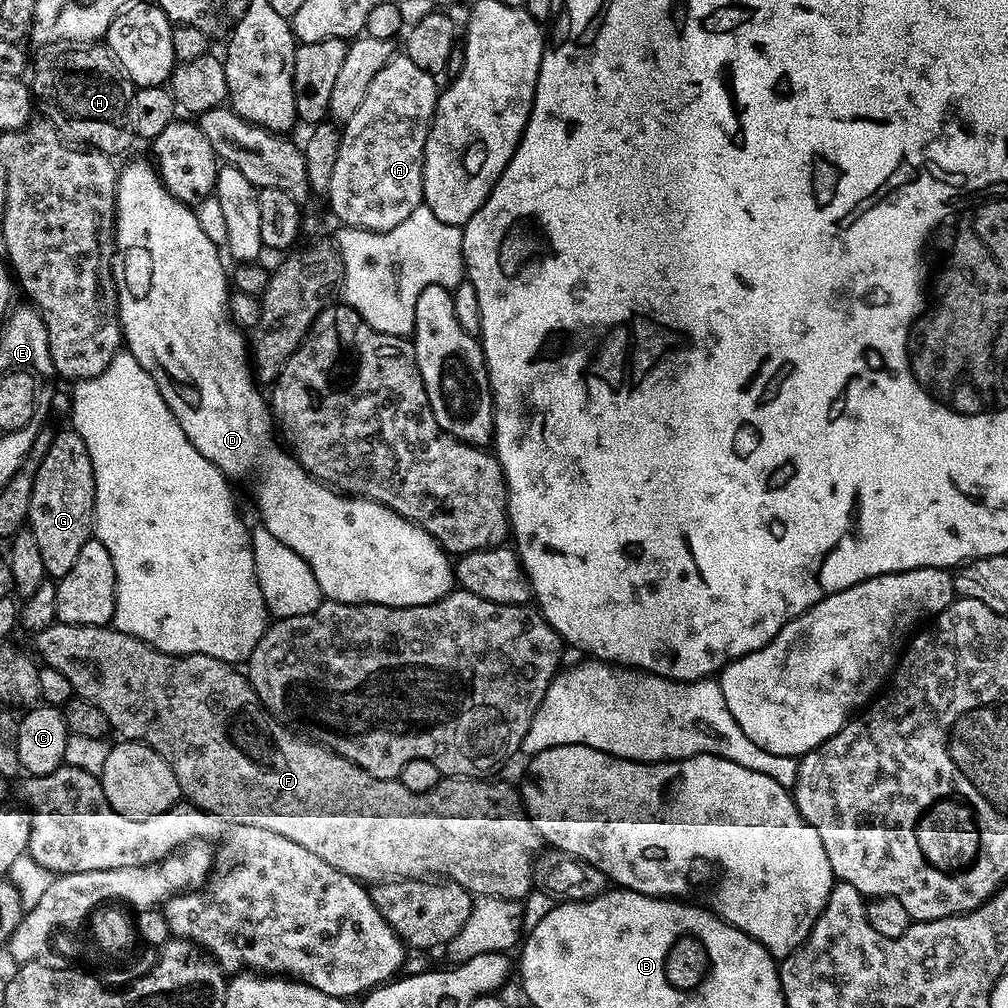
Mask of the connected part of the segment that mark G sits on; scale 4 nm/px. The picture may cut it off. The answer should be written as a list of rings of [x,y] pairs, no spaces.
[[[75,430],[67,431],[57,431],[52,437],[50,450],[36,471],[28,511],[27,527],[38,541],[44,571],[52,578],[64,576],[78,562],[78,554],[89,547],[96,514],[96,483],[86,442]]]

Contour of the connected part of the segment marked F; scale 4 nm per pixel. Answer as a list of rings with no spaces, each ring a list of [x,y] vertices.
[[[54,623],[49,628],[43,628],[40,632],[35,633],[31,637],[32,644],[36,647],[35,655],[39,657],[41,661],[47,667],[53,668],[54,670],[60,671],[63,676],[70,681],[73,693],[79,699],[85,700],[86,702],[94,702],[94,706],[98,706],[98,710],[102,710],[102,714],[106,714],[108,719],[108,727],[113,733],[121,732],[123,739],[128,742],[139,742],[141,744],[149,744],[154,752],[157,752],[162,760],[168,763],[169,768],[174,770],[174,778],[176,779],[176,787],[182,793],[189,805],[195,806],[200,809],[201,812],[209,812],[210,814],[218,814],[224,820],[227,820],[234,824],[245,824],[246,826],[262,826],[262,830],[274,830],[274,834],[282,834],[282,838],[290,838],[290,842],[298,842],[298,846],[306,846],[306,850],[310,850],[318,858],[322,858],[322,862],[328,863],[330,866],[334,866],[334,870],[342,870],[342,874],[350,874],[350,878],[359,880],[368,886],[375,886],[378,884],[386,884],[389,882],[395,882],[397,880],[422,880],[425,878],[443,878],[444,880],[453,880],[458,886],[462,886],[466,891],[471,892],[473,897],[478,896],[493,896],[494,898],[506,898],[507,900],[519,900],[523,901],[525,896],[528,895],[534,888],[532,882],[532,863],[536,860],[538,853],[542,848],[542,841],[540,836],[536,832],[536,827],[532,825],[532,819],[528,817],[528,813],[524,811],[524,802],[519,791],[516,792],[508,784],[491,784],[488,778],[444,778],[441,779],[440,783],[437,784],[434,790],[429,792],[411,792],[406,790],[406,786],[400,784],[399,779],[394,780],[383,780],[382,778],[374,778],[366,770],[362,770],[354,762],[350,762],[346,758],[342,758],[336,752],[331,752],[329,748],[323,748],[320,744],[317,744],[307,738],[301,738],[299,735],[293,733],[291,728],[284,727],[279,720],[274,719],[269,712],[266,710],[266,706],[258,698],[258,694],[252,688],[252,684],[248,680],[247,675],[239,667],[228,664],[224,660],[218,658],[210,658],[206,654],[190,654],[189,656],[173,656],[171,652],[159,652],[154,646],[150,646],[146,642],[142,642],[136,636],[131,636],[125,632],[120,632],[115,626],[105,626],[99,628],[98,626],[78,626],[77,624],[62,624]]]

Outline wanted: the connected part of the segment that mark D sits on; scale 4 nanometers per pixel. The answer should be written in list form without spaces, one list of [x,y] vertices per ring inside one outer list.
[[[147,159],[132,160],[128,165],[121,167],[118,172],[116,182],[116,261],[112,263],[112,269],[116,275],[116,293],[118,294],[118,310],[120,311],[120,327],[122,329],[122,340],[128,351],[134,358],[138,358],[138,366],[154,378],[166,406],[174,414],[178,426],[190,438],[194,450],[202,454],[219,472],[223,472],[225,477],[248,476],[257,468],[260,471],[260,481],[256,484],[256,504],[260,507],[259,523],[266,530],[278,538],[284,546],[294,550],[303,558],[309,569],[317,579],[318,586],[324,598],[346,602],[347,604],[381,604],[382,606],[394,606],[395,608],[405,608],[406,606],[422,606],[423,604],[433,604],[435,600],[441,600],[447,596],[454,588],[454,564],[450,559],[449,553],[444,551],[444,547],[437,542],[434,537],[426,530],[422,530],[413,520],[402,518],[394,510],[390,510],[386,505],[379,504],[373,500],[362,496],[346,496],[336,491],[335,488],[321,484],[308,471],[298,463],[291,451],[283,450],[280,452],[281,445],[272,441],[274,436],[274,417],[269,401],[260,391],[261,385],[258,383],[253,369],[250,367],[250,344],[232,319],[230,311],[230,276],[224,273],[224,264],[220,261],[221,249],[198,226],[198,218],[195,211],[189,205],[178,202],[166,190],[166,186],[160,180],[160,174]]]

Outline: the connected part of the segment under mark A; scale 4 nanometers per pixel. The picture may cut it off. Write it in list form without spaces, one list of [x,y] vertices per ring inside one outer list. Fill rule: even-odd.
[[[403,54],[393,55],[392,60],[386,62],[386,66],[382,66],[382,70],[378,70],[378,74],[374,74],[374,82],[370,82],[369,88],[366,89],[366,98],[362,98],[362,106],[358,106],[358,110],[354,110],[354,118],[343,121],[340,145],[338,146],[338,162],[334,162],[334,174],[330,177],[330,186],[326,193],[326,199],[336,208],[348,208],[351,206],[352,200],[372,200],[373,206],[380,208],[380,212],[374,213],[372,221],[370,221],[370,227],[374,232],[394,230],[394,226],[398,226],[398,222],[406,222],[406,218],[410,218],[410,214],[414,214],[414,210],[424,204],[424,151],[426,150],[426,138],[430,134],[430,126],[436,113],[436,99],[441,94],[441,89],[436,88],[436,80],[437,77],[433,73],[421,70],[419,66],[414,66],[414,62],[410,62],[408,56]]]

